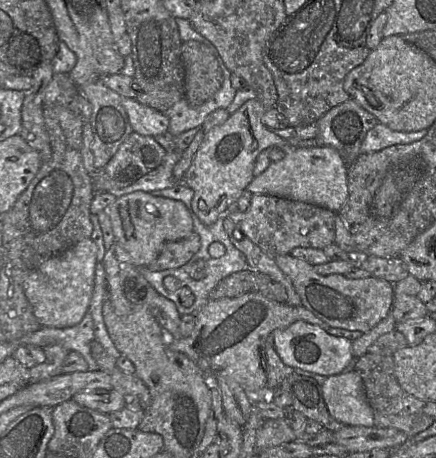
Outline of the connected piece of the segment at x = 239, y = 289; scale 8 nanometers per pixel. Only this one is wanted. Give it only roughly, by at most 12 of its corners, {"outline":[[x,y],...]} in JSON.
{"outline":[[254,270],[233,273],[217,284],[209,299],[255,293],[272,279]]}

